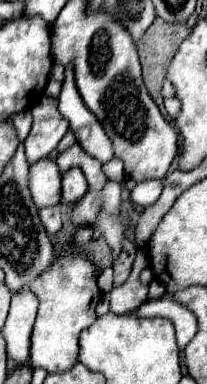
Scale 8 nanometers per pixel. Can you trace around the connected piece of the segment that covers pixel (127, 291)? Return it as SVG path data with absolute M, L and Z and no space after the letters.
M141 247L141 249L137 249L137 259L133 263L133 269L131 269L131 275L127 277L127 281L123 285L117 285L109 293L113 313L117 313L117 315L129 313L147 301L149 287L139 281L143 267L149 267L149 259L147 259L147 251Z

